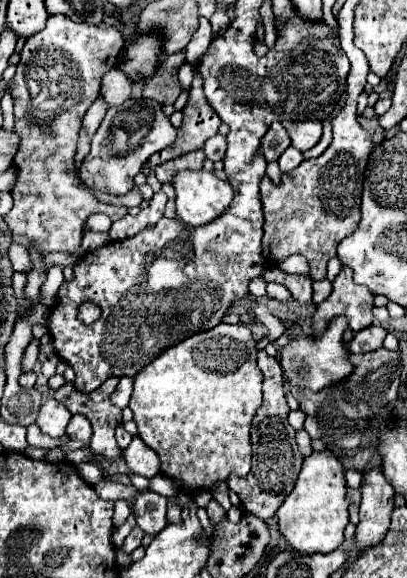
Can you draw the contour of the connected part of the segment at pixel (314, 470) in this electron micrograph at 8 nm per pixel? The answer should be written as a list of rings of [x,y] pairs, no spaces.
[[[314,451],[310,457],[304,459],[298,481],[292,493],[278,507],[276,517],[282,537],[298,553],[330,553],[338,545],[342,545],[344,527],[348,525],[348,501],[342,463],[334,451]]]

